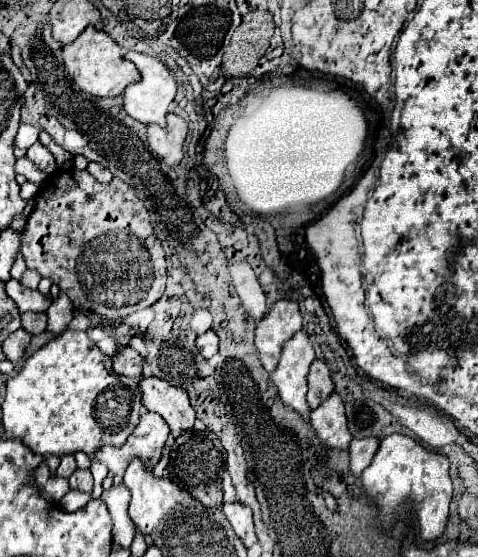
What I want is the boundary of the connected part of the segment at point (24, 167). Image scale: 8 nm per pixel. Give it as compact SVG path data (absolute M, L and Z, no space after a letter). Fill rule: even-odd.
M28 158L16 160L16 174L22 174L26 180L30 180L30 182L34 182L38 186L46 180L46 174L42 170L38 170L36 164L32 164Z

